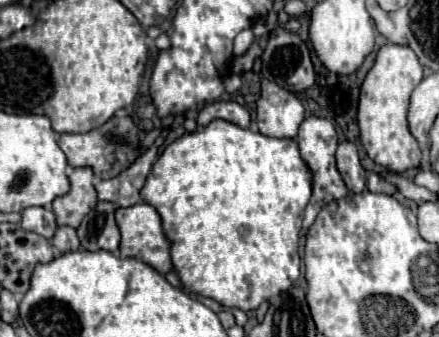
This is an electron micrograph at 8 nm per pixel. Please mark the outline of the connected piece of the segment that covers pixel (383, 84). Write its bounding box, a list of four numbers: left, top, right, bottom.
[357,44,423,172]

